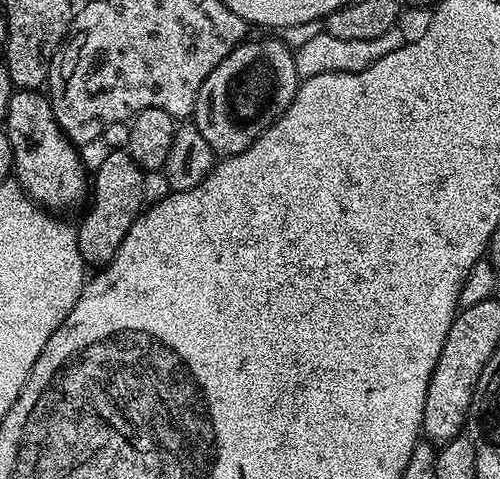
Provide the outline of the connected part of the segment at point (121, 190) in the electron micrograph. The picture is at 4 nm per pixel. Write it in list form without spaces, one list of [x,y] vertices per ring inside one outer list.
[[[127,149],[112,150],[110,157],[102,160],[102,164],[98,164],[98,168],[91,175],[90,198],[92,194],[92,203],[89,204],[88,211],[85,212],[80,226],[75,227],[78,252],[82,256],[84,263],[89,267],[103,268],[108,265],[110,260],[114,260],[126,232],[145,209],[144,178],[146,178],[145,171],[140,169],[140,165],[132,159],[132,155],[128,153]]]

